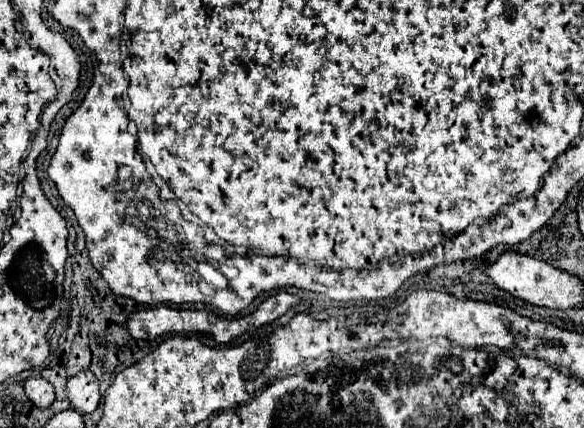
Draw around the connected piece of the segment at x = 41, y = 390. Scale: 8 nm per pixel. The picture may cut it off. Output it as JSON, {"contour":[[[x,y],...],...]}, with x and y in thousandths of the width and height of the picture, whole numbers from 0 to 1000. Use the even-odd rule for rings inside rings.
{"contour":[[[70,876],[46,881],[43,895],[43,923],[63,946],[63,951],[84,951],[94,937],[94,914],[84,890],[77,890]]]}

